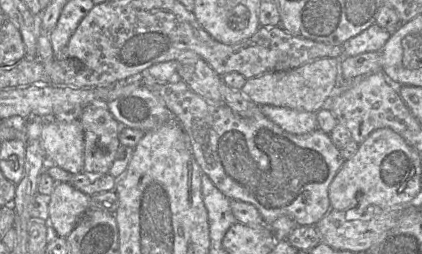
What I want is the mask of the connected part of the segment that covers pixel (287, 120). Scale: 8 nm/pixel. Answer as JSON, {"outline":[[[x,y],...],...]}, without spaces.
{"outline":[[[272,105],[260,106],[261,113],[284,131],[303,135],[317,129],[316,113]]]}

